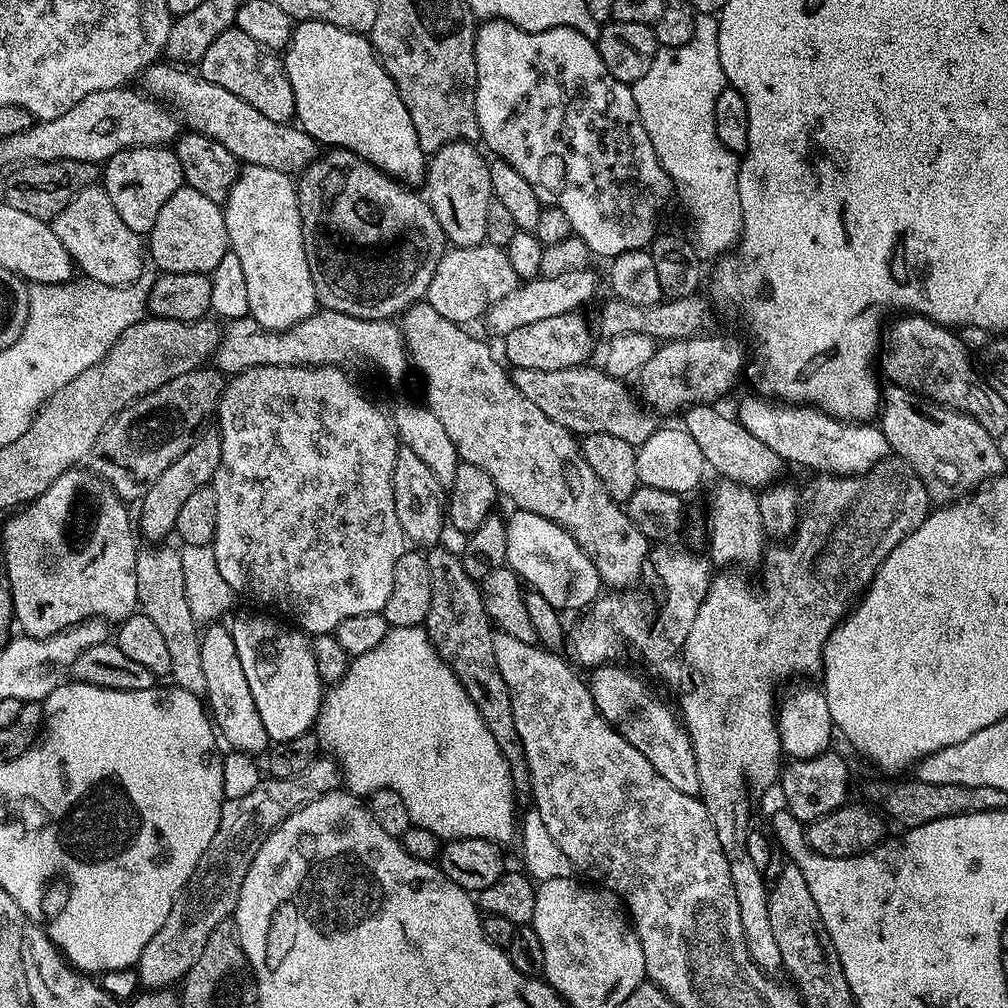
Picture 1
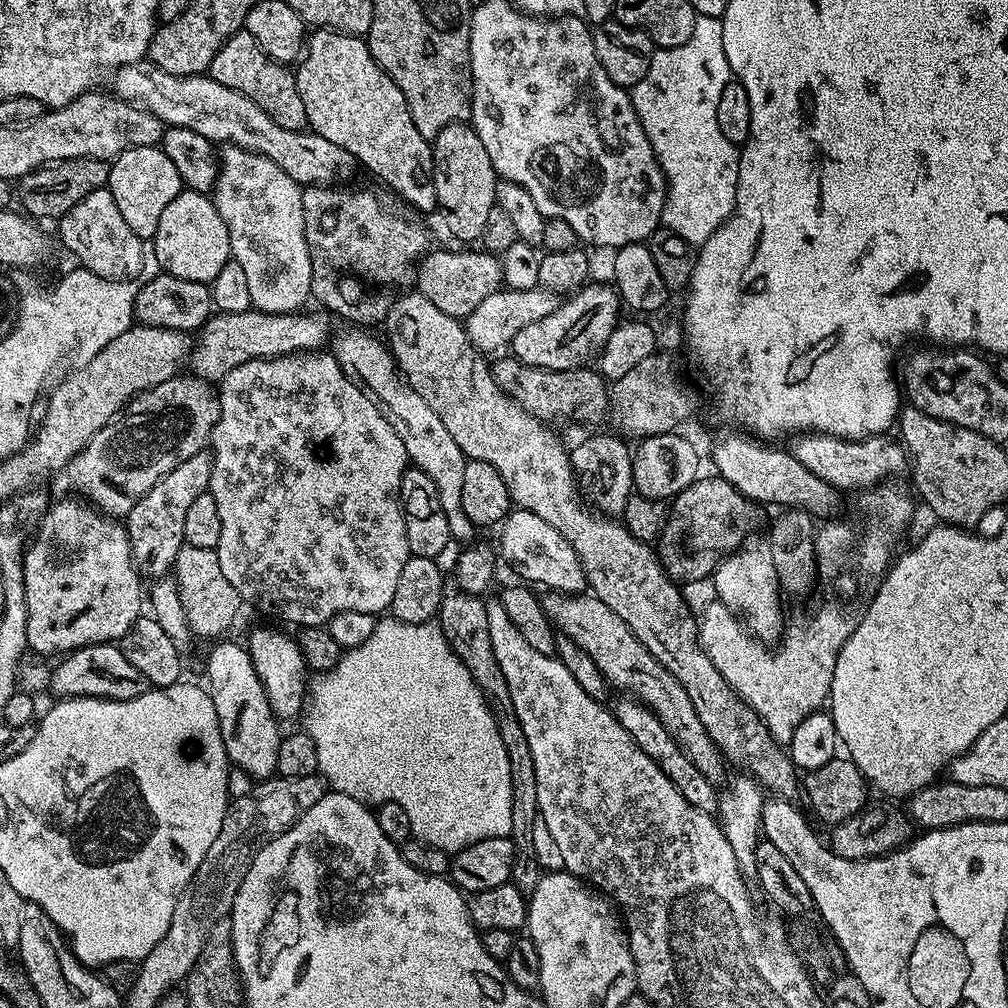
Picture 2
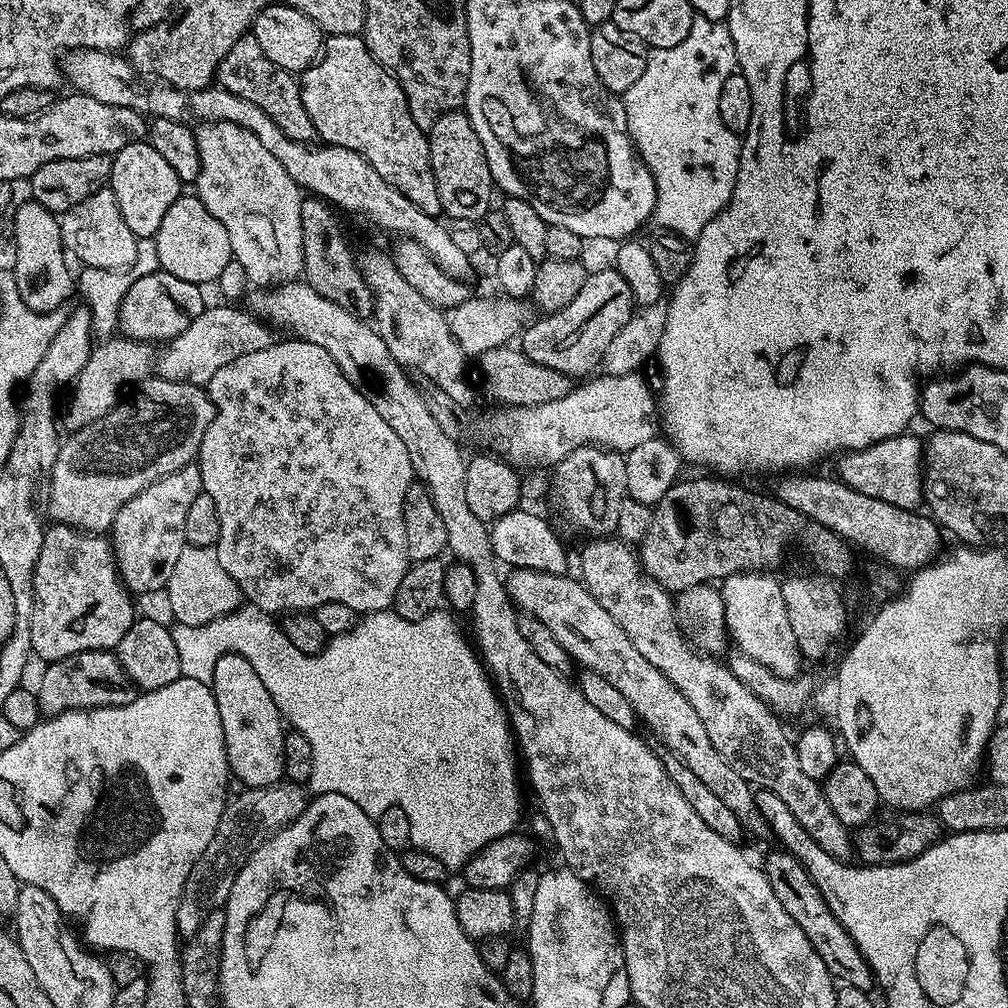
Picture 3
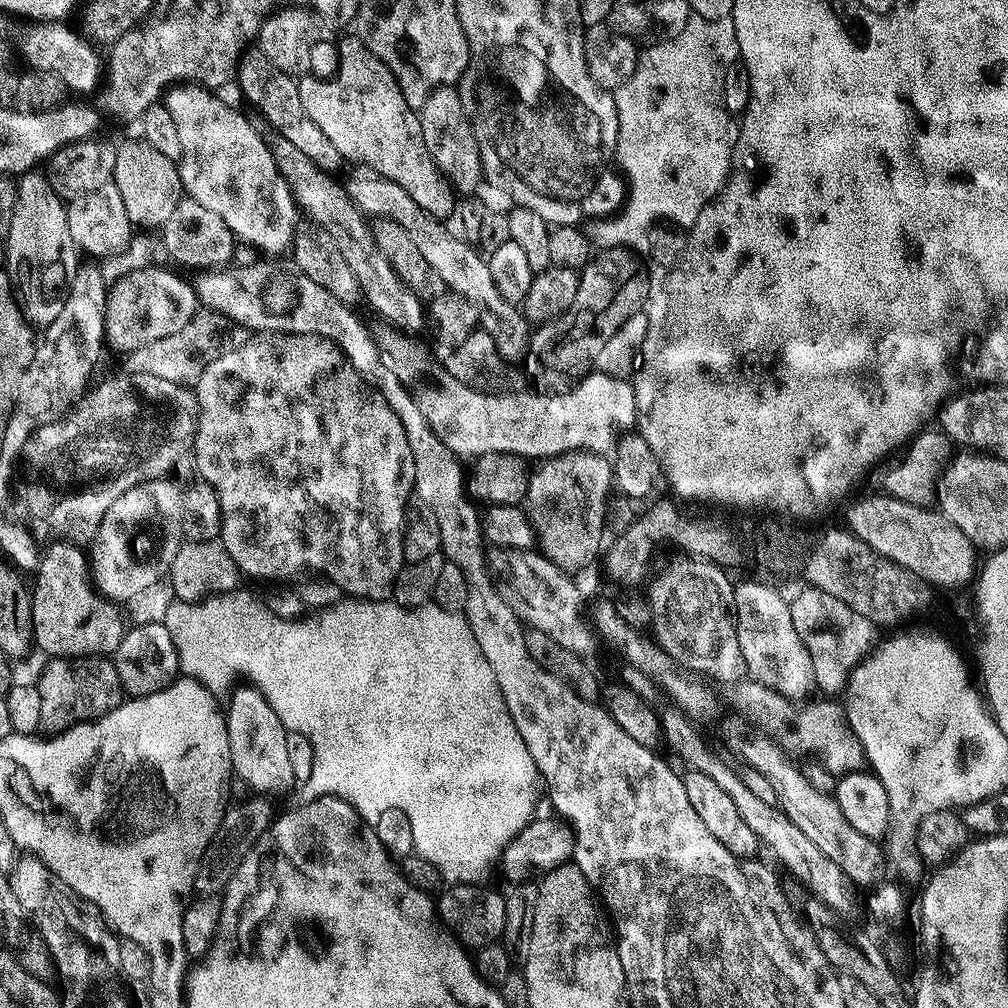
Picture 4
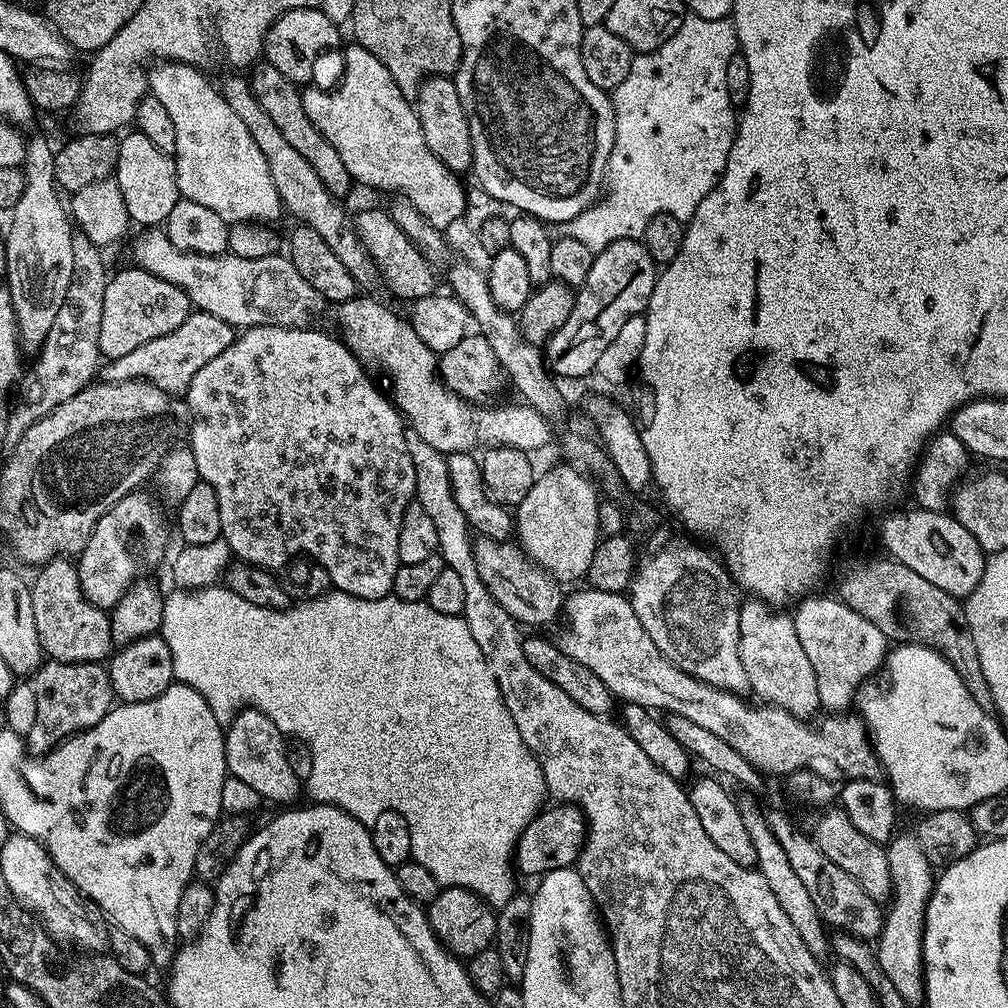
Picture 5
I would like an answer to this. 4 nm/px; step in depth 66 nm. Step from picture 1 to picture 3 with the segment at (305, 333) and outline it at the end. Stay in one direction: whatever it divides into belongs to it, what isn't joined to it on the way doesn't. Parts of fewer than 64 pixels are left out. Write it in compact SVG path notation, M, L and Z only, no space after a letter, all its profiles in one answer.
M220 302L217 308L205 307L204 312L198 314L198 318L194 318L194 322L190 322L190 326L186 326L186 330L182 330L180 336L175 336L172 340L167 341L161 347L164 348L161 352L159 349L154 360L155 371L161 372L159 375L165 380L183 380L186 384L206 386L210 382L210 378L214 378L214 374L218 374L218 370L222 370L222 366L234 362L234 358L242 358L242 354L254 354L254 350L264 350L266 346L274 343L273 329L265 321L252 315L251 311L245 310L243 307L241 307L242 309L236 307L240 306L233 306L228 302Z

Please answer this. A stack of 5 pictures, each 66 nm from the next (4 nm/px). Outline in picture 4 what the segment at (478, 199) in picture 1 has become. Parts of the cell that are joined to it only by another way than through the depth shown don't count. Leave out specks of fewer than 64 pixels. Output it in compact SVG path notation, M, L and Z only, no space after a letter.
M455 87L439 89L432 93L418 110L422 138L426 142L426 150L430 150L430 158L438 166L445 180L457 193L468 196L484 180L482 158L478 150L478 142L474 138L474 130L470 118L466 114L466 106L462 106L462 98Z

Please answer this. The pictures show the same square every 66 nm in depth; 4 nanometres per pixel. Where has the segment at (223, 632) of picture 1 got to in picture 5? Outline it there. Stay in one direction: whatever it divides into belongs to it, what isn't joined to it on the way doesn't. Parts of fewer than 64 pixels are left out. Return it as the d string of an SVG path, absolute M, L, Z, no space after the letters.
M245 707L227 725L224 733L224 749L226 750L226 762L228 771L234 778L242 778L242 782L250 785L250 790L257 797L264 800L273 800L280 806L288 806L292 799L299 794L302 781L290 770L288 761L288 745L284 733L266 718L266 714L257 712L255 708Z

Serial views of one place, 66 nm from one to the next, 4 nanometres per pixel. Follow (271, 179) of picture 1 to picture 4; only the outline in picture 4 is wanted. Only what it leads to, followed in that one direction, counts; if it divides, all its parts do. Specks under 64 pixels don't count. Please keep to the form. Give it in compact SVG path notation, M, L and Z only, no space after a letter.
M180 82L168 89L163 93L162 103L170 110L170 118L174 118L178 138L182 141L182 156L178 161L178 167L186 196L199 205L206 206L211 213L218 214L241 245L249 244L250 247L265 252L268 255L265 257L268 258L280 258L276 256L282 255L283 252L285 255L291 249L292 239L296 233L298 209L296 199L280 177L280 171L265 137L260 137L255 126L242 113L236 112L240 110L215 91L195 82Z

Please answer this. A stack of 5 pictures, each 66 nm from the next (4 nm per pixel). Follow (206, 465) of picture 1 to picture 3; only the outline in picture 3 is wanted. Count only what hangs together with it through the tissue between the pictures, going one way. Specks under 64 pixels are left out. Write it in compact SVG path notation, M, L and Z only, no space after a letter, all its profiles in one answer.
M193 462L146 486L146 490L130 498L130 502L118 510L110 529L110 543L116 571L129 593L159 592L166 588L178 554L186 545L186 514L203 490L199 463Z

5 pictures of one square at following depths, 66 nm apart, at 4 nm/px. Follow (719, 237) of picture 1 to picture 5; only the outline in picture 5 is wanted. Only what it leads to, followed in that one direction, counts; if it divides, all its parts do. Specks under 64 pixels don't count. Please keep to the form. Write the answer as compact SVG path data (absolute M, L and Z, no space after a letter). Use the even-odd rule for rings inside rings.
M685 15L680 29L662 46L652 52L637 55L630 66L630 74L611 93L614 110L614 146L606 169L606 188L616 188L612 194L612 208L600 208L600 216L592 216L588 208L588 224L604 224L604 240L608 240L608 224L612 236L619 240L640 240L646 222L654 214L674 214L682 222L691 220L698 202L710 194L716 181L724 173L732 143L736 137L738 112L726 90L726 65L738 51L736 25L731 19L711 20ZM624 196L628 196L628 216L624 216Z

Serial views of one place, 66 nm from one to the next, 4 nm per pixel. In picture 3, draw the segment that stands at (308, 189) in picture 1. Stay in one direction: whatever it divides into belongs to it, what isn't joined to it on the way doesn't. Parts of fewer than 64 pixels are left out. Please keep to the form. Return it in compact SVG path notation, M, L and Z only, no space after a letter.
M305 198L302 202L302 250L304 251L303 279L322 298L350 310L350 314L361 318L373 315L374 301L370 286L362 278L357 253L352 253L348 236L335 216L333 205L319 198Z

